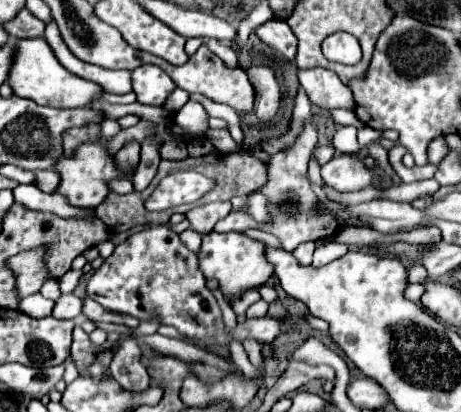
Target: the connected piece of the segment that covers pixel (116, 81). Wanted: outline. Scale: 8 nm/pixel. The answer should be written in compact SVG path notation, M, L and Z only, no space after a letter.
M52 21L46 25L46 33L44 33L48 45L52 47L56 59L74 75L78 77L84 77L88 81L94 81L98 83L104 91L108 93L130 93L132 91L132 83L130 83L130 71L110 71L110 69L104 69L104 67L98 67L98 65L90 65L90 63L84 63L80 59L76 59L66 43L62 41L60 37L60 31L58 31L58 25Z

